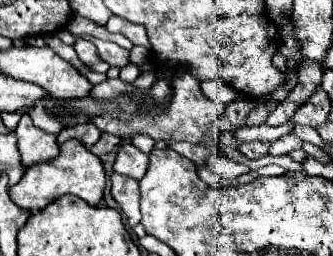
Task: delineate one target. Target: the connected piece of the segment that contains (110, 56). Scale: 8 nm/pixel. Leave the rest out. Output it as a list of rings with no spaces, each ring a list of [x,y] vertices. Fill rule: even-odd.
[[[90,38],[90,42],[96,44],[98,48],[98,56],[110,64],[110,66],[116,66],[116,68],[124,68],[128,64],[128,50],[120,48],[118,44],[112,44],[112,42],[102,42],[102,40],[96,40],[96,38]]]

